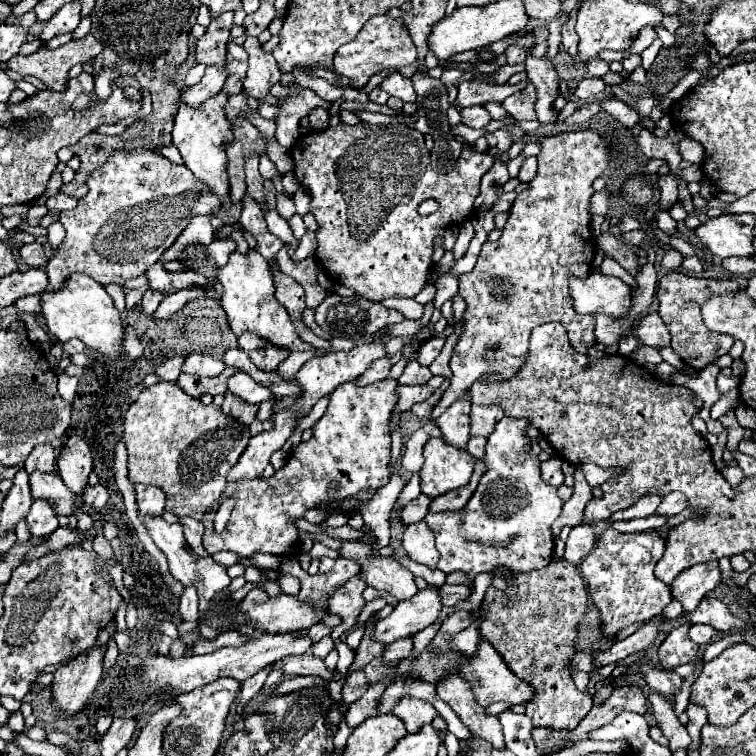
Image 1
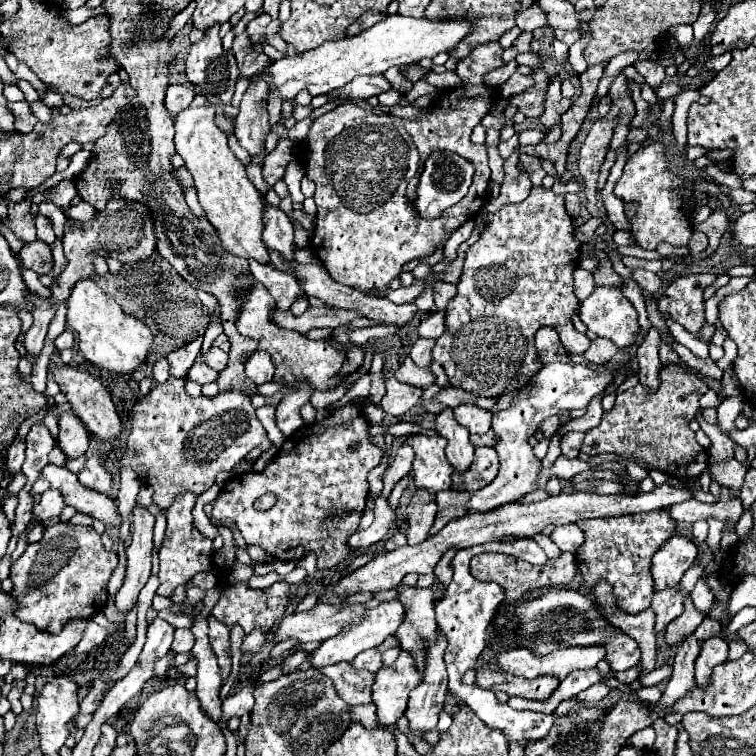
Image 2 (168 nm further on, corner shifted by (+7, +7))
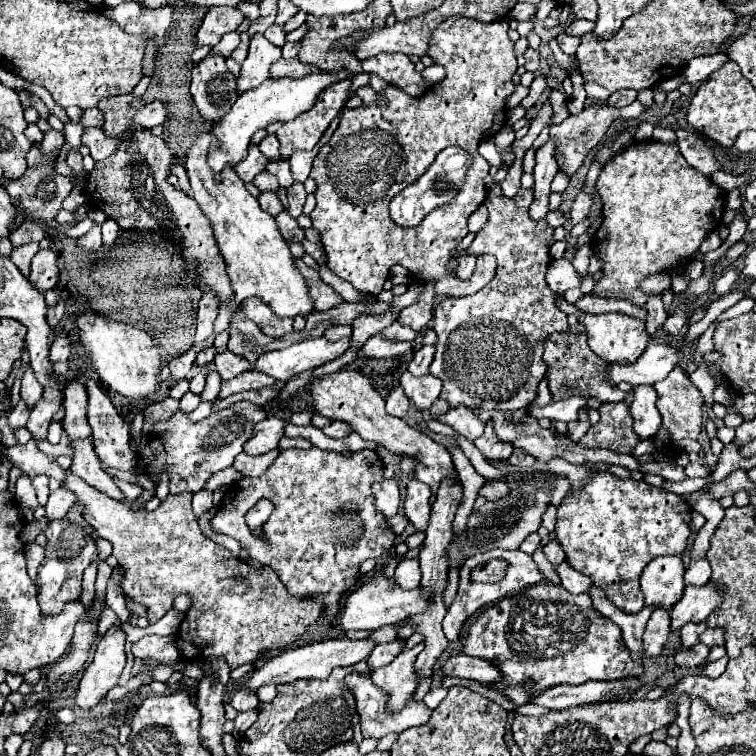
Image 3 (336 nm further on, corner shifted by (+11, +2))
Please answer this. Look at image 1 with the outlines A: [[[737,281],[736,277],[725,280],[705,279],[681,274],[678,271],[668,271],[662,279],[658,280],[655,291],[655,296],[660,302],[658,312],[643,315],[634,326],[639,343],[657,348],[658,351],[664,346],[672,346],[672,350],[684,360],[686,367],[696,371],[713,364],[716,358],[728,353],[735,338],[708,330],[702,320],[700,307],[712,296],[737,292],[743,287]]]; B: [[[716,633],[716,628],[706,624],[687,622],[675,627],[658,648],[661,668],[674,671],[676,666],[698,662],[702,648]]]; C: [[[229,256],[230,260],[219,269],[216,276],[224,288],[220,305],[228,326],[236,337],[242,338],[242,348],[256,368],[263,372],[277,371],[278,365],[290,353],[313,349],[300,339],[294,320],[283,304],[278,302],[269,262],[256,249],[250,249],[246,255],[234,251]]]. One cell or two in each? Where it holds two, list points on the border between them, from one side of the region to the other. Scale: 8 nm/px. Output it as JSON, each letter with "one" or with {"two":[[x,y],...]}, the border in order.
{"A":{"two":[[658,312],[669,333],[671,345]]},"B":{"two":[[692,625],[688,629],[687,635],[702,647]]},"C":{"two":[[240,336],[245,331],[251,331],[291,352]]}}

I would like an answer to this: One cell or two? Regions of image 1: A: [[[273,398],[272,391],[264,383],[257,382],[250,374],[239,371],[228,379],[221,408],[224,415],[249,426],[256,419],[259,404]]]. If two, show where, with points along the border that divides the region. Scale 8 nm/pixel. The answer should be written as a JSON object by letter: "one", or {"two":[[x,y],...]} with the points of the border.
{"A":{"two":[[227,391],[229,390],[245,401],[258,404]]}}

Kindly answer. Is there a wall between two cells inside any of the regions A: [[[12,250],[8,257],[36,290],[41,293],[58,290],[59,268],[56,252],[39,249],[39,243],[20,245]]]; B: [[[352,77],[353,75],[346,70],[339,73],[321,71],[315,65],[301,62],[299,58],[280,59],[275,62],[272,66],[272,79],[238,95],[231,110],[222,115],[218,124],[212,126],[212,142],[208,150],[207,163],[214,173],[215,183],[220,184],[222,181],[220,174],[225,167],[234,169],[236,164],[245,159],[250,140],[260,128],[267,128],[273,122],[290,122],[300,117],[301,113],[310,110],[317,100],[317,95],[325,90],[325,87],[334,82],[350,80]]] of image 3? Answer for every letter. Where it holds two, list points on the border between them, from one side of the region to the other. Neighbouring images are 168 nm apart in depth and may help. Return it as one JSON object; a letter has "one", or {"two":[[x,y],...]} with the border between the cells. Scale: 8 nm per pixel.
{"A":{"two":[[39,249],[30,260],[28,279]]},"B":{"two":[[321,72],[311,73],[308,76],[299,78],[283,76],[272,79]]}}

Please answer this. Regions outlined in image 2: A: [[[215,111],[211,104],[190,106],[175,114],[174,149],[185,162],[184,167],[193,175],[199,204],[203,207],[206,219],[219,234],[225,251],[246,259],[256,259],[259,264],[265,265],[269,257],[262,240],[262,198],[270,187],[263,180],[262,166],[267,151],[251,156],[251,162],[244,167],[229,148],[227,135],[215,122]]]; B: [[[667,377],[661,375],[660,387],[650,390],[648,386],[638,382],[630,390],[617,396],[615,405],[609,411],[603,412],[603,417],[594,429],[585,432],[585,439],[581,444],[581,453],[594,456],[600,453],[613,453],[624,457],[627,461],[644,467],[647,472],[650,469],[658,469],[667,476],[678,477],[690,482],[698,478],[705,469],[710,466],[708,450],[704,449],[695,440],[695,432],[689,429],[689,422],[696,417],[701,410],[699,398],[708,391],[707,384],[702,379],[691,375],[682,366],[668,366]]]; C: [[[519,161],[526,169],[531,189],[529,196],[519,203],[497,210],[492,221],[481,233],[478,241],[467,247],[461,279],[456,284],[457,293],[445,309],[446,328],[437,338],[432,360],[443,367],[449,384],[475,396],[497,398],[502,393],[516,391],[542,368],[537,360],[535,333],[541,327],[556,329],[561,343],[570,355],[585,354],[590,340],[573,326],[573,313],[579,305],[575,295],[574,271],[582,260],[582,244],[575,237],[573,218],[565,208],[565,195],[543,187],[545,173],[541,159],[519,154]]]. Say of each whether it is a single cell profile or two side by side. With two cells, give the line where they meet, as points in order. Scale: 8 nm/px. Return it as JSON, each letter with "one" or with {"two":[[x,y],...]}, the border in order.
{"A":{"two":[[245,167],[244,171],[247,179],[263,196]]},"B":"one","C":"one"}

